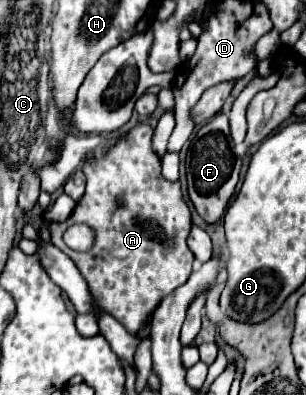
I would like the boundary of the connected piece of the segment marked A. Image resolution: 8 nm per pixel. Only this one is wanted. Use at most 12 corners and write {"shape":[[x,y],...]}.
{"shape":[[152,127],[84,165],[64,223],[96,303],[132,335],[186,283],[190,209]]}

